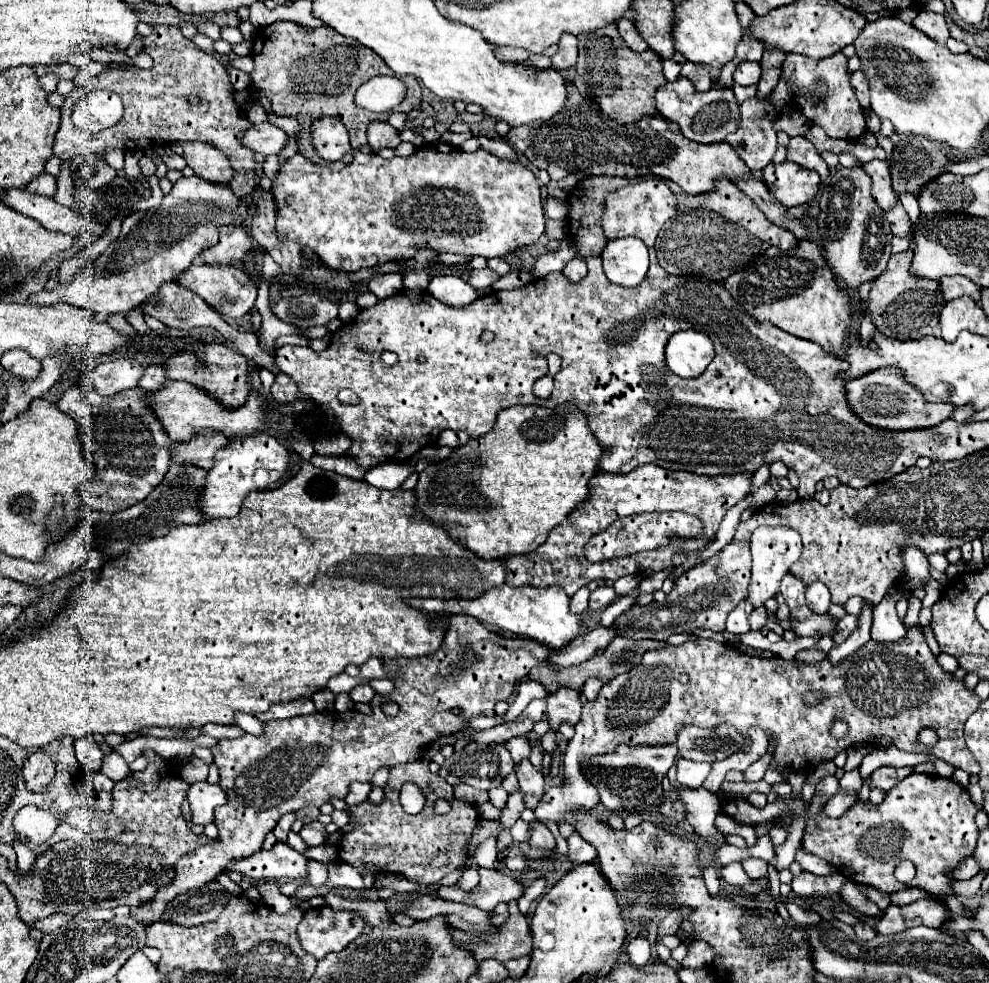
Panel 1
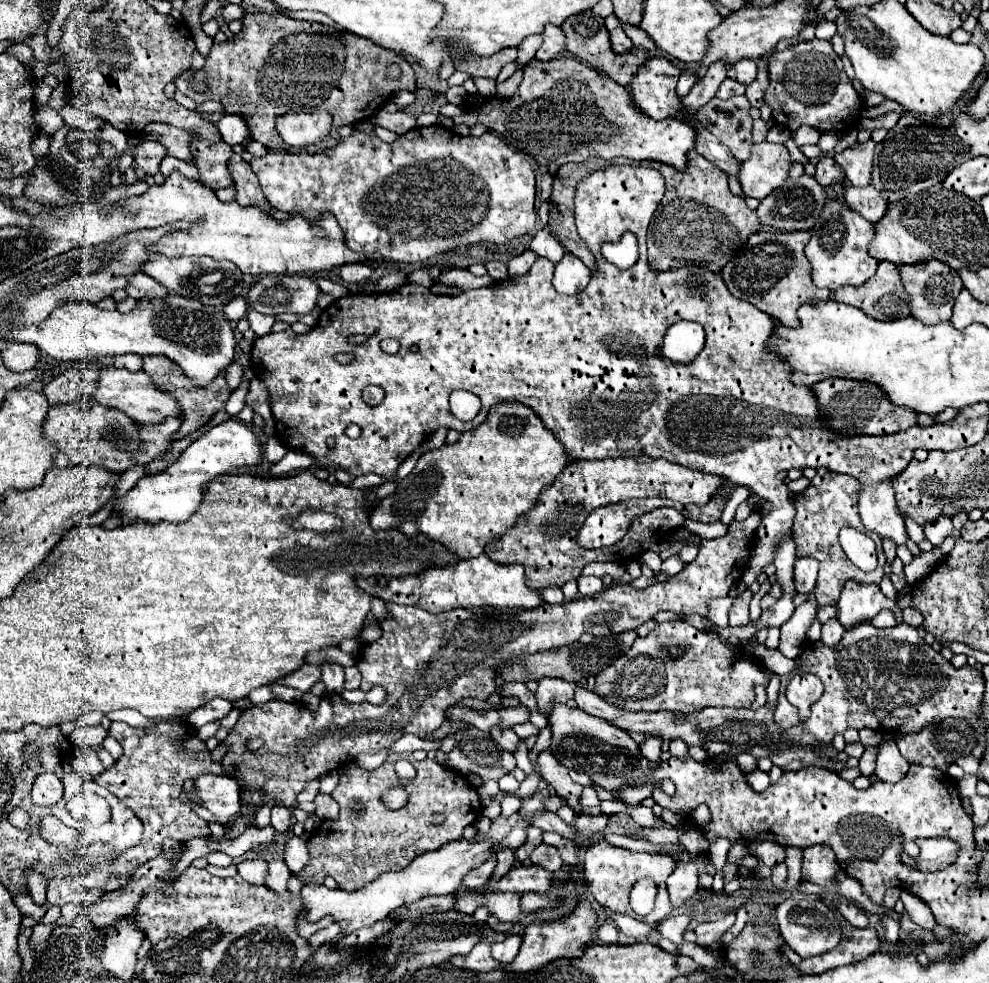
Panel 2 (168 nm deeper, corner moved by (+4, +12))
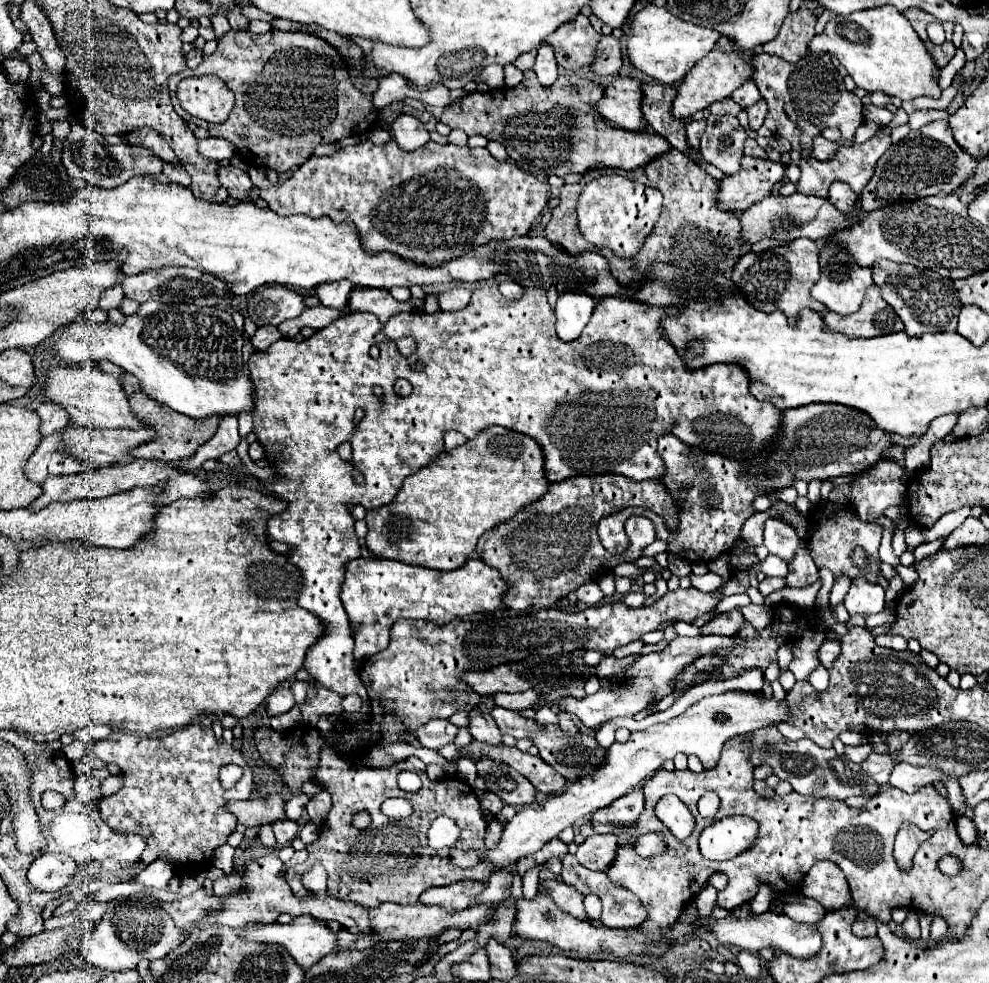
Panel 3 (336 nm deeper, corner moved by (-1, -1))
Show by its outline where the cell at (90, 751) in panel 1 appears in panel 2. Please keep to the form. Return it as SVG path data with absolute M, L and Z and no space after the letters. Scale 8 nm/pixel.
M92 747L78 749L76 751L76 757L72 761L72 767L78 773L86 775L86 777L96 777L98 773L104 771L104 767L102 767L102 763L100 763L100 759L98 759L98 755L96 755L96 751Z

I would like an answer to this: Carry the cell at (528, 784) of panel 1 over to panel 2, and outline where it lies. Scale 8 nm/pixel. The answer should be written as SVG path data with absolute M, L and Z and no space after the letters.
M492 729L490 731L490 735L492 735L492 739L502 747L502 749L506 749L506 751L510 751L510 753L516 753L516 749L518 749L518 745L520 745L520 737L512 731L512 729Z

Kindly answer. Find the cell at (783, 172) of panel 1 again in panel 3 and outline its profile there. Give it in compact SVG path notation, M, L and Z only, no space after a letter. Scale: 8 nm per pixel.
M743 156L741 170L737 170L737 174L723 176L719 180L717 206L729 212L747 210L761 198L771 196L773 184L781 182L783 176L785 166L781 166L779 162Z

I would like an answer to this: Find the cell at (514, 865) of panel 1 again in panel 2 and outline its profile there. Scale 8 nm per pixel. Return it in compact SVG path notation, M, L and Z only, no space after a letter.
M500 849L500 853L498 853L498 865L496 865L496 871L494 871L492 879L500 879L502 875L506 875L512 869L514 859L516 857L514 857L512 849Z

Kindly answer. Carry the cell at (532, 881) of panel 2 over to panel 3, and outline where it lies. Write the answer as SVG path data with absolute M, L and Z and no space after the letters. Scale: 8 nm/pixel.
M547 880L547 882L541 882L539 890L553 896L555 904L561 906L561 910L569 912L571 916L575 916L579 920L589 920L589 916L583 908L583 896L573 886L567 886L565 882L559 882L559 880Z

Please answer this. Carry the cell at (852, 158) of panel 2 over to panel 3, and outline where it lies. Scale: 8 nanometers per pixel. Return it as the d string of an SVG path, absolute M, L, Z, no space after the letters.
M793 104L785 106L785 112L789 114L789 118L801 128L801 162L799 162L799 168L801 168L801 178L797 182L797 190L801 194L811 194L811 196L821 196L821 198L827 198L827 192L829 192L829 186L833 182L847 182L857 194L863 190L863 186L869 182L869 178L873 176L873 170L875 170L875 164L877 160L885 154L885 150L891 146L891 132L887 126L879 126L877 132L863 144L859 146L841 146L833 158L825 160L825 162L819 162L815 156L813 156L813 138L817 138L817 134L821 132L815 124L807 122L805 118L801 118L795 110L793 110Z

